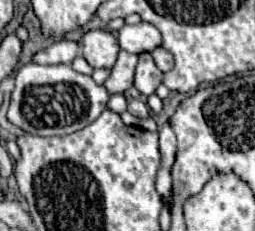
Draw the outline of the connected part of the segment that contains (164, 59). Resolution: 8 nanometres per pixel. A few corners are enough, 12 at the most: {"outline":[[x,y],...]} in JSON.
{"outline":[[157,46],[151,52],[159,70],[173,68],[173,56],[165,48]]}

